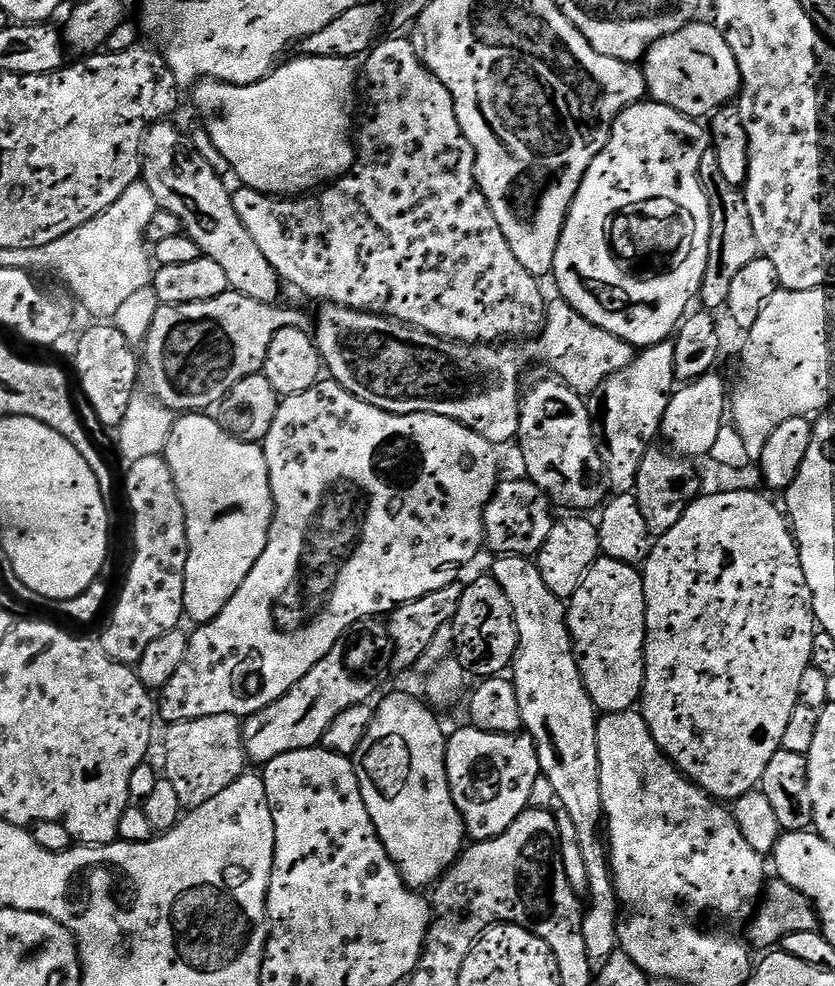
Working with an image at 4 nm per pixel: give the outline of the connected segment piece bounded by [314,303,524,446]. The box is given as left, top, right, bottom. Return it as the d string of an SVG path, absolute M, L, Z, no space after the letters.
M325 303L321 308L324 309L320 317L317 315L314 320L314 339L320 349L320 359L327 375L350 394L370 402L370 406L378 406L399 416L421 412L450 418L497 446L508 444L511 440L513 443L519 437L520 375L524 372L524 352L512 345L515 343L458 344L421 328L411 328L389 316L359 312L341 304Z

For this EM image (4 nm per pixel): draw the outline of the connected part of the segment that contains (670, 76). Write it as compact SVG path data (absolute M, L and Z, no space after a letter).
M715 23L687 24L669 36L654 42L642 61L648 96L657 104L665 104L684 116L708 118L718 109L731 105L740 95L740 71L734 50L726 46L726 38Z

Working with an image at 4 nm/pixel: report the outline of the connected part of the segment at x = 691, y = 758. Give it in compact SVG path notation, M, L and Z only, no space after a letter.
M716 492L713 496L704 494L693 500L673 529L651 545L648 558L642 565L642 575L646 597L643 718L648 723L654 742L692 783L717 802L735 802L742 798L742 794L760 788L760 780L766 774L766 766L770 766L770 758L781 751L790 714L794 714L800 703L798 686L802 682L802 674L806 674L813 663L812 651L816 648L818 625L812 605L812 591L802 570L795 535L785 513L781 509L779 512L766 497L756 492Z

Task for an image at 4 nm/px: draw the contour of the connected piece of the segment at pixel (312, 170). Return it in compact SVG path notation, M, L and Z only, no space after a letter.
M301 55L295 59L289 64L281 63L257 84L224 84L220 80L202 80L191 89L192 104L208 131L209 142L232 167L233 174L240 179L239 183L277 198L299 198L315 193L321 186L339 180L356 163L354 117L358 112L357 61Z

